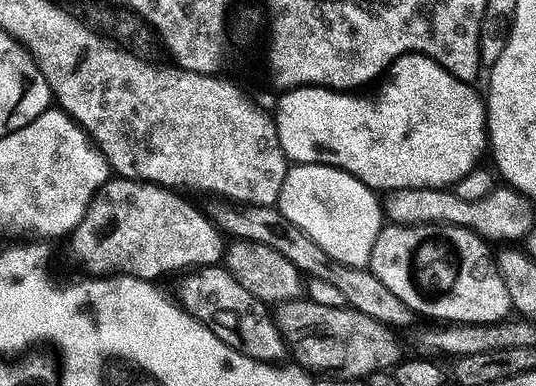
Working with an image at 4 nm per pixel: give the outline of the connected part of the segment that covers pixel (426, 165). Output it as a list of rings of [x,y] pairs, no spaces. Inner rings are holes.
[[[412,54],[399,58],[393,63],[387,73],[387,79],[380,85],[381,93],[378,96],[365,96],[369,94],[346,94],[334,92],[327,88],[294,88],[286,91],[281,100],[281,105],[275,113],[277,125],[277,137],[281,143],[281,149],[285,151],[286,157],[294,165],[298,164],[326,164],[332,168],[342,168],[345,172],[359,177],[369,188],[374,190],[396,190],[398,188],[441,188],[441,180],[452,180],[461,172],[461,164],[469,168],[469,148],[473,148],[473,160],[479,164],[487,152],[487,104],[479,93],[464,80],[457,80],[450,74],[442,64],[436,62],[429,56],[414,56]]]

